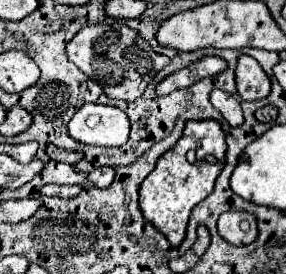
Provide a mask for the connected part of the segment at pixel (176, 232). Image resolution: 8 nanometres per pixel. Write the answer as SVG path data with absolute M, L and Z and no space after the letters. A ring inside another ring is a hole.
M191 120L187 122L181 140L157 160L155 170L141 182L139 206L143 216L159 232L163 232L173 246L183 242L191 210L213 192L213 184L225 166L225 152L225 132L217 120ZM189 150L197 152L197 160L193 164L189 164L185 158Z

